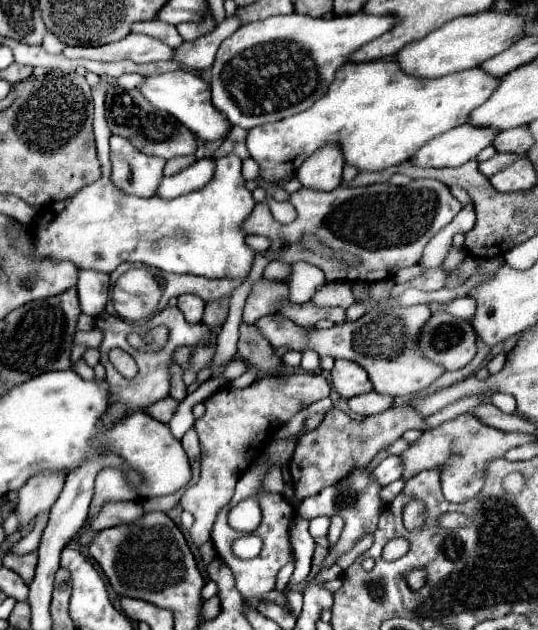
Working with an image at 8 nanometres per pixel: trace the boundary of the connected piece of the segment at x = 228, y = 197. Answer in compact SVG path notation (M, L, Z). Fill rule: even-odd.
M101 82L93 90L95 98L95 142L97 142L97 156L101 162L103 176L79 190L75 196L55 202L39 214L39 222L33 226L31 232L31 258L33 260L51 260L61 262L69 260L79 270L99 270L111 274L121 262L139 262L145 266L153 266L173 274L199 274L203 278L237 278L241 282L247 280L249 270L253 266L255 250L245 244L247 232L243 230L245 220L255 208L255 200L245 186L245 178L241 176L241 158L239 156L225 156L217 158L215 176L213 180L193 194L185 194L173 200L165 200L159 196L139 198L125 194L111 182L111 160L109 160L109 138L111 130L105 122L105 82Z

